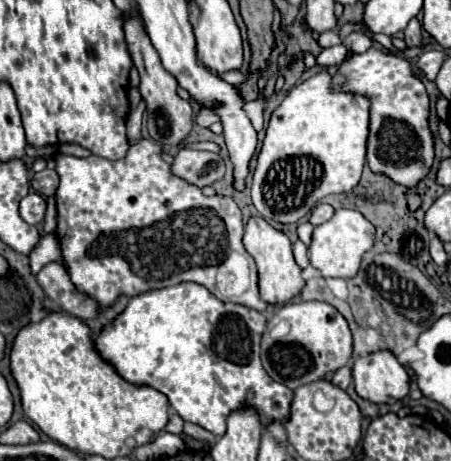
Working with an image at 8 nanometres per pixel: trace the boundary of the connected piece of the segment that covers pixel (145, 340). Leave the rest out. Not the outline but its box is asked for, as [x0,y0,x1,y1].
[95,283,293,437]

